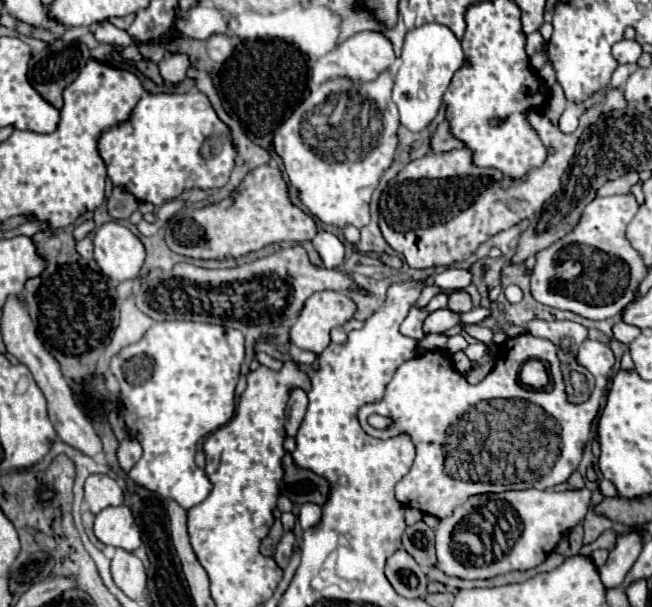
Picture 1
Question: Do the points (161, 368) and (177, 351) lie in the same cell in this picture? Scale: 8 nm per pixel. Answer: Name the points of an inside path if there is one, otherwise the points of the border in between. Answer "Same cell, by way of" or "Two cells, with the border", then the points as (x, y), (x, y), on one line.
Same cell, by way of (173, 366)

